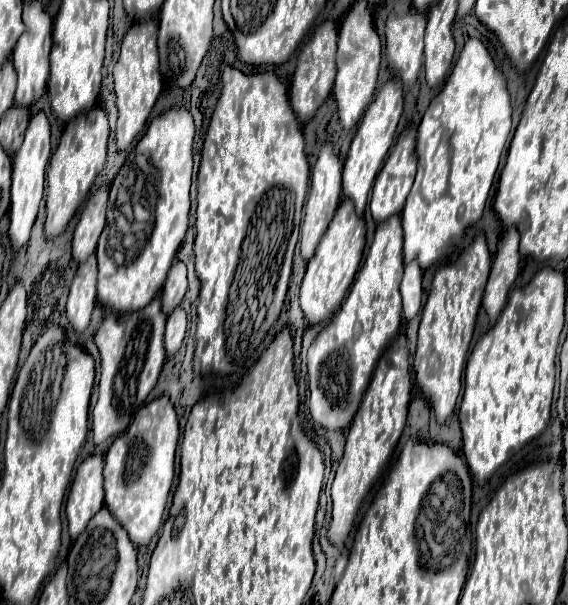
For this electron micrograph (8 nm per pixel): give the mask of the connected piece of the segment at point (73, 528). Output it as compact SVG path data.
M87 456L73 478L69 496L67 496L67 522L69 536L75 540L87 526L87 522L103 506L103 456Z

